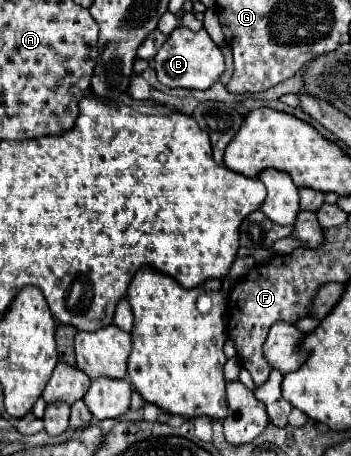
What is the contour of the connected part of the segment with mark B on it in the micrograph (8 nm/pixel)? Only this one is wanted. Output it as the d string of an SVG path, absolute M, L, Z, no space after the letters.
M174 29L174 33L168 37L168 41L160 47L158 55L154 57L154 69L158 75L158 81L166 87L184 87L184 89L210 89L220 75L224 73L224 57L220 49L214 45L210 35L200 29L200 31L190 31L190 29Z

